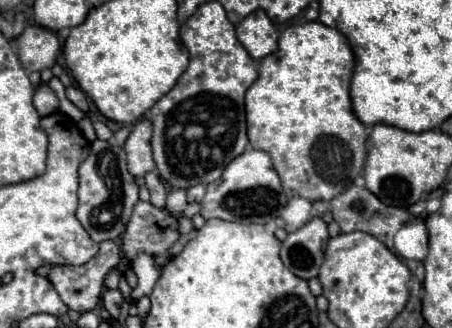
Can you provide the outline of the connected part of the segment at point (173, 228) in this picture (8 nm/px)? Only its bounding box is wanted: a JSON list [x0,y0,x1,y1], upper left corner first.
[121,201,179,269]

